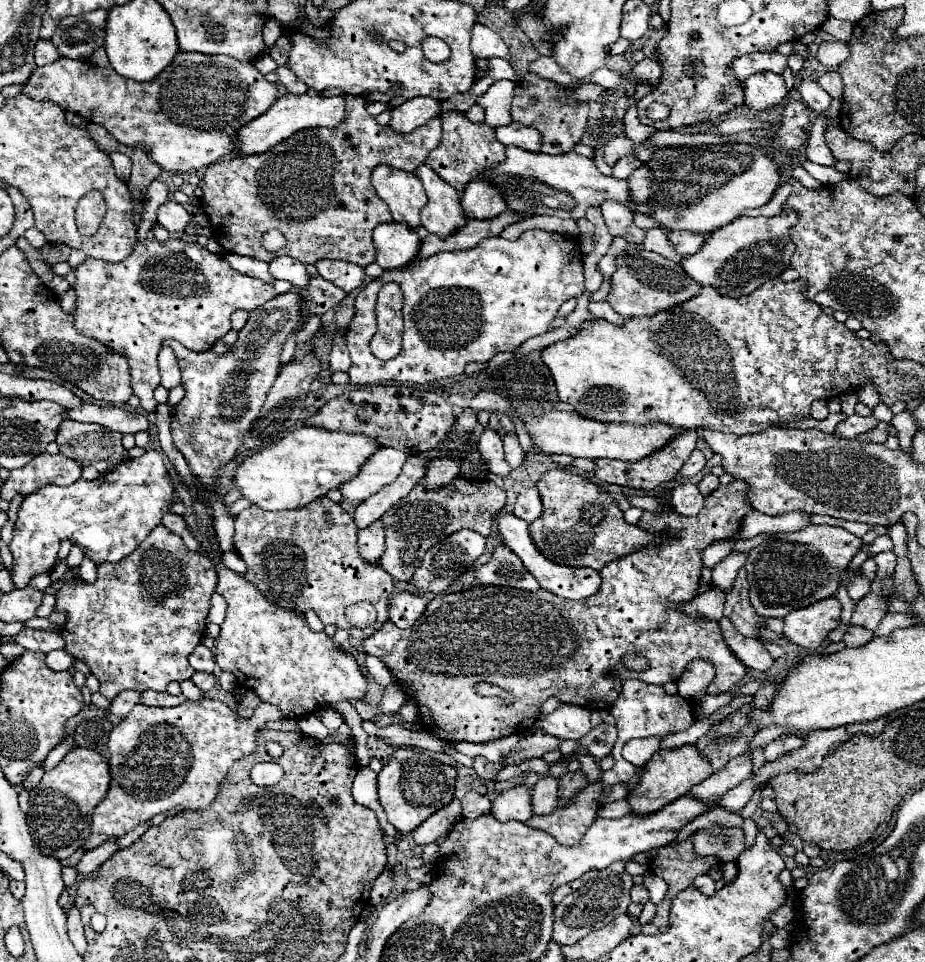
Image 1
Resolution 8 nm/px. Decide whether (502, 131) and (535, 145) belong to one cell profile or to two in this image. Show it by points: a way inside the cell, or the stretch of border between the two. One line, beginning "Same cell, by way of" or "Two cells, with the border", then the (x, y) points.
Same cell, by way of (519, 136)

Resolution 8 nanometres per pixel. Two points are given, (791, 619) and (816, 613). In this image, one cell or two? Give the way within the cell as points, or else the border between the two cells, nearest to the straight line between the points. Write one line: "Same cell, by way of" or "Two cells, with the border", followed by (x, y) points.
Same cell, by way of (803, 612)

